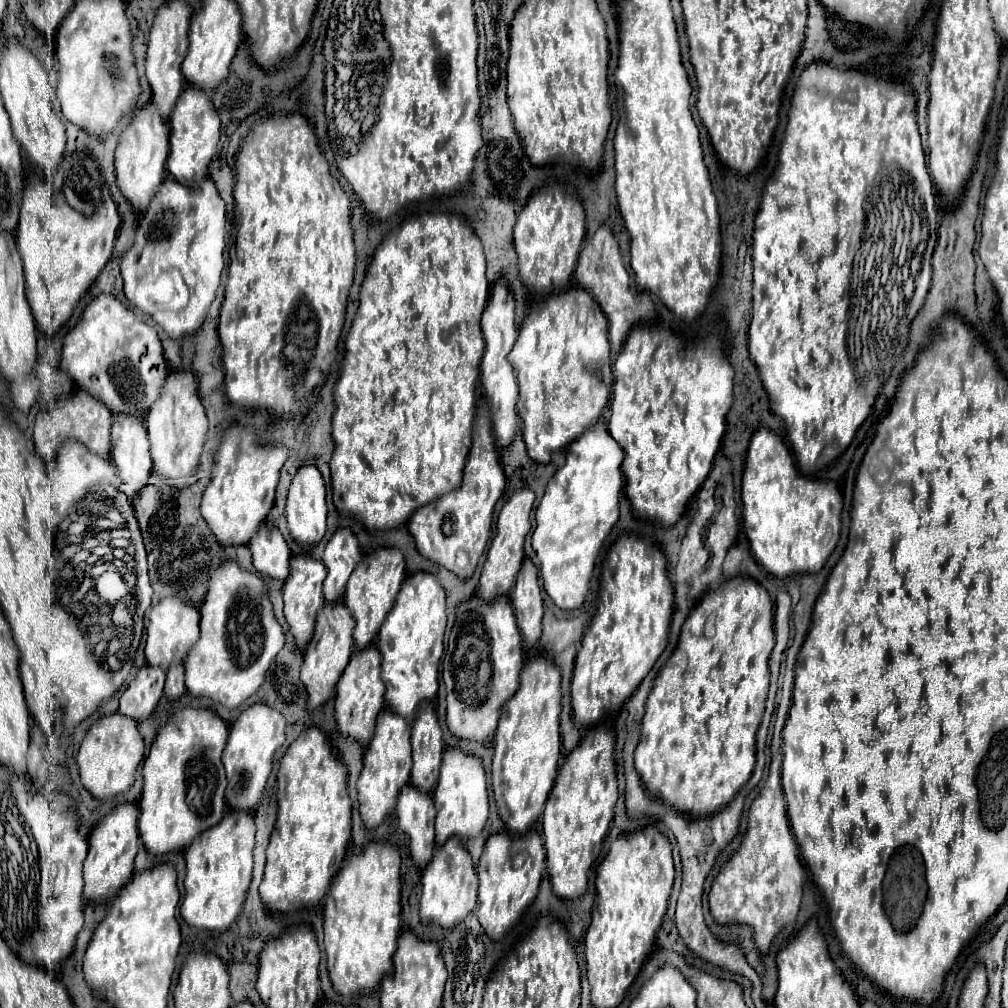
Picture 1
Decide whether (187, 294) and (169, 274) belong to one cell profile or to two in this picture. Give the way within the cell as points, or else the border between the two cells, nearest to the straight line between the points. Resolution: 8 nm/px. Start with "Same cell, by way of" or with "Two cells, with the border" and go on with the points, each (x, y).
Same cell, by way of (178, 279)

